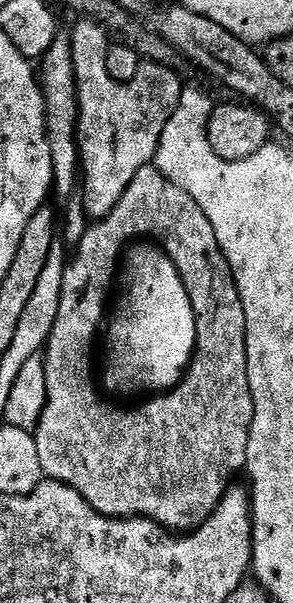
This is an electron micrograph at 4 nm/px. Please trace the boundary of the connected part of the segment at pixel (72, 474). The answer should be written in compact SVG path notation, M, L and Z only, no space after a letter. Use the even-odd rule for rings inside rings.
M155 164L151 166L144 166L142 168L142 172L138 172L134 179L131 180L130 186L126 188L126 192L122 192L122 198L118 200L118 204L102 219L93 221L91 225L89 225L87 231L85 232L84 236L82 236L82 240L80 240L80 244L78 244L77 248L71 253L70 259L67 261L67 266L65 268L65 276L62 280L62 294L61 294L61 304L59 305L58 309L58 318L54 323L53 331L50 332L49 340L47 345L44 347L42 351L42 357L45 364L45 378L46 378L46 402L45 402L45 410L41 414L41 420L37 424L36 429L34 431L34 437L36 439L36 443L38 444L38 460L42 463L42 472L44 473L45 479L51 480L53 482L61 482L62 484L66 484L70 488L74 488L79 492L82 497L86 501L88 501L99 514L105 514L107 518L149 518L152 522L157 522L158 525L164 527L165 530L169 532L191 532L196 529L196 527L201 526L203 522L209 518L210 515L214 512L214 508L218 508L218 504L222 499L224 499L224 493L228 490L230 483L233 481L232 474L236 474L245 469L248 464L248 437L250 436L250 428L252 427L252 421L254 420L254 400L252 399L252 393L250 392L250 376L248 375L248 357L246 356L246 312L245 308L242 307L242 300L240 299L240 293L238 292L238 288L236 287L236 281L234 280L234 276L230 272L230 264L226 260L226 256L222 252L222 248L218 244L218 236L214 236L214 228L210 228L210 220L206 220L206 216L202 212L202 208L199 207L197 203L182 188L179 188L176 184L170 184L170 180L166 180L162 176L162 172L155 166ZM136 239L140 240L155 240L155 243L160 246L162 251L170 256L170 260L175 266L178 268L178 272L182 276L182 284L186 284L186 292L190 296L191 307L194 308L194 316L195 316L195 324L196 324L196 350L192 354L192 360L188 363L188 369L178 386L173 386L171 390L167 392L161 392L155 396L149 397L147 399L148 402L145 406L140 406L137 410L123 410L120 406L111 406L110 403L107 402L109 399L107 397L100 398L101 391L98 389L96 391L96 386L92 383L92 345L96 342L96 333L101 333L102 327L105 325L106 322L106 310L104 314L104 305L108 302L108 289L112 286L112 277L116 274L116 266L117 270L124 252L124 247L127 247L132 241Z

